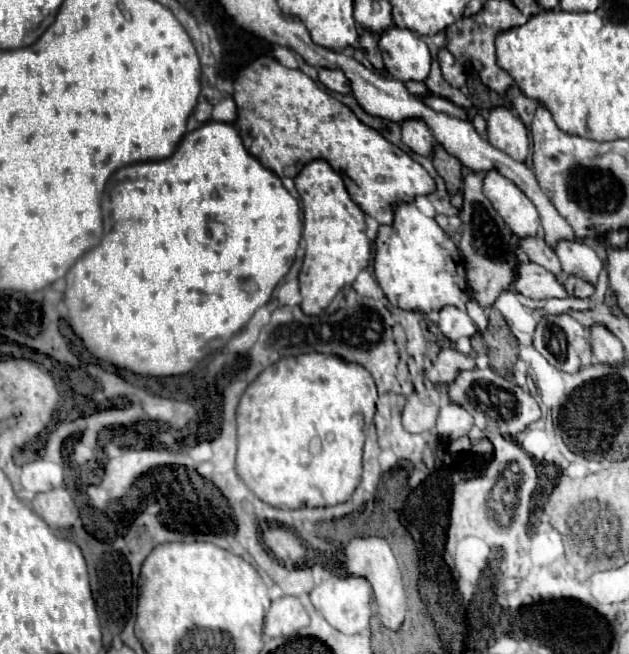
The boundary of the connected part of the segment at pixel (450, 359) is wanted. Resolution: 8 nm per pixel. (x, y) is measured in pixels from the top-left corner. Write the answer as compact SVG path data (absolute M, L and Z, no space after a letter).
M441 350L437 364L431 366L431 370L427 370L427 378L435 384L451 384L453 378L467 368L469 358L463 356L457 350Z

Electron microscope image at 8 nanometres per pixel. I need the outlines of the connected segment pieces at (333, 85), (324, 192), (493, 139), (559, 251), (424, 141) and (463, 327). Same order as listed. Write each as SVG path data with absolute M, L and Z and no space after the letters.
M321 68L319 70L319 82L339 94L349 94L351 92L351 82L347 80L347 76L341 70L329 70L329 68Z
M325 160L309 162L295 178L295 188L300 194L305 238L305 262L299 272L301 284L301 310L307 316L321 314L337 292L351 286L361 270L371 260L371 242L365 234L365 212L351 200L343 178Z
M497 106L489 112L487 118L487 140L501 152L509 154L513 160L523 162L529 152L527 128L519 116L511 110Z
M559 240L559 244L555 244L553 250L559 256L565 274L575 274L591 284L597 284L597 276L603 268L603 260L597 256L597 252L591 246L575 240Z
M411 118L411 120L405 120L401 124L401 130L403 130L403 142L417 154L431 154L433 152L433 146L435 146L435 138L431 134L431 130L427 128L427 124L423 124L423 120L419 118Z
M445 306L439 312L439 330L451 340L457 342L459 338L467 336L471 338L477 332L475 322L469 318L467 312L455 308L455 306Z

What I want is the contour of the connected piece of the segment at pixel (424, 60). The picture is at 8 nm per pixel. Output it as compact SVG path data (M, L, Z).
M391 26L379 34L379 50L387 72L401 82L423 82L431 68L427 44L411 30Z

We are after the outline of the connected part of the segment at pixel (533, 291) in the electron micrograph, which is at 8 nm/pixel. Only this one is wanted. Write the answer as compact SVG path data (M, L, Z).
M521 264L517 270L517 282L513 284L513 288L517 292L521 292L527 298L573 298L561 278L557 278L555 274L547 272L545 268L541 268L539 264Z

